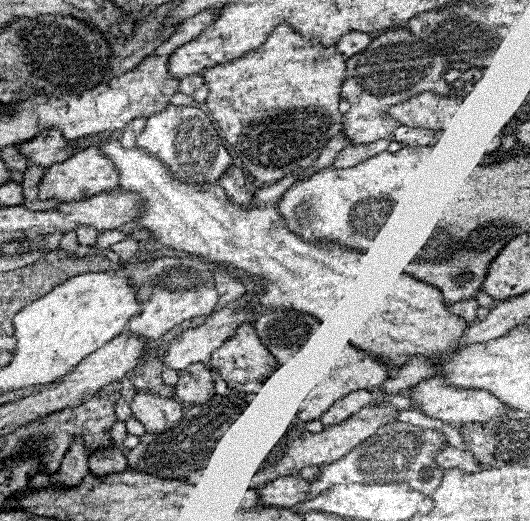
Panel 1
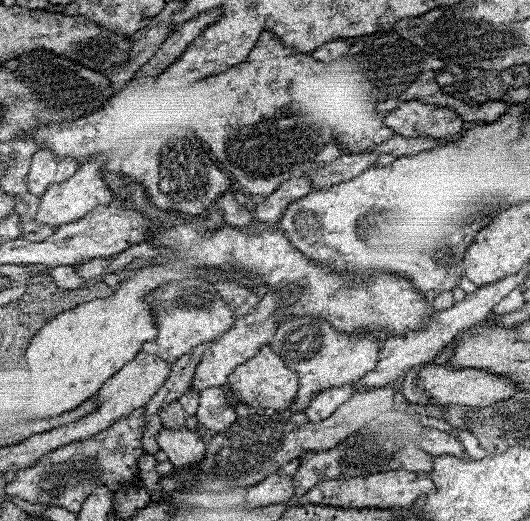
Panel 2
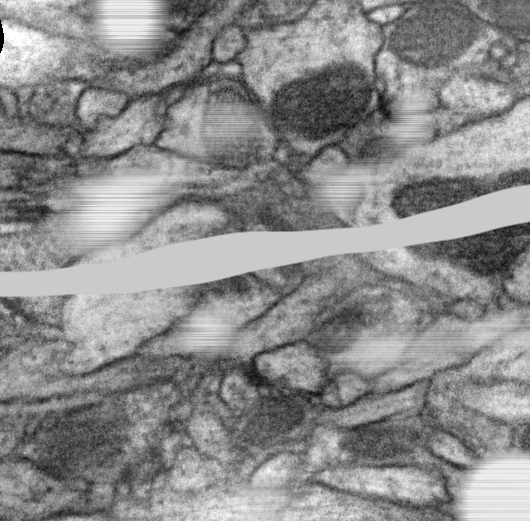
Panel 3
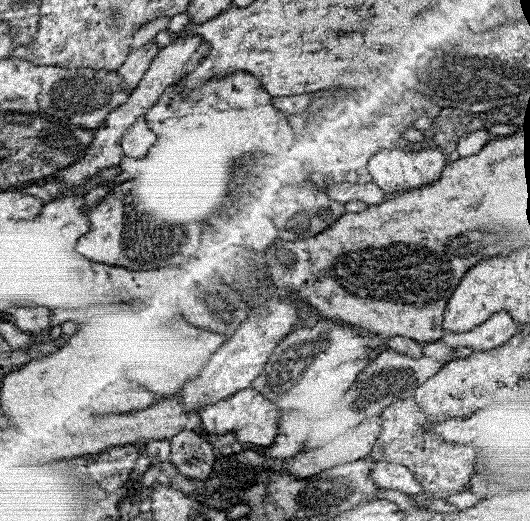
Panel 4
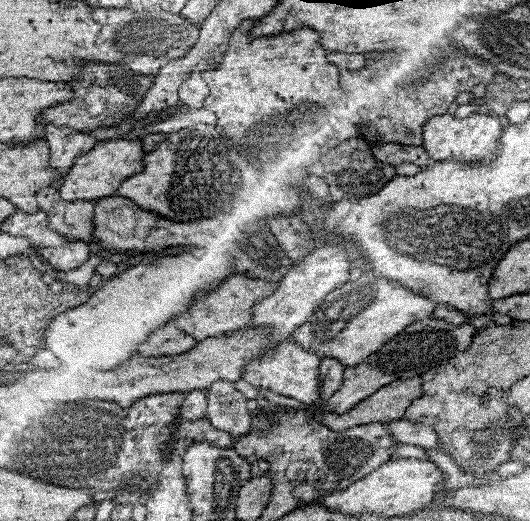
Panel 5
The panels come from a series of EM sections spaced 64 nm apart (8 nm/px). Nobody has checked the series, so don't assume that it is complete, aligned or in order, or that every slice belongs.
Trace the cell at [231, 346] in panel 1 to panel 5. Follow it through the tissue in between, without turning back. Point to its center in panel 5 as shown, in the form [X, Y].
[289, 371]

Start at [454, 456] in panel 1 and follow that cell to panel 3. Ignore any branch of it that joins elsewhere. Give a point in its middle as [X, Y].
[446, 447]

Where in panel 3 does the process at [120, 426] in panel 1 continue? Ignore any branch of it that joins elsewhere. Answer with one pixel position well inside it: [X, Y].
[170, 441]

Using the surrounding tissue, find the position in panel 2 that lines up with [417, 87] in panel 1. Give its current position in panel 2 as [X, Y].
[407, 90]

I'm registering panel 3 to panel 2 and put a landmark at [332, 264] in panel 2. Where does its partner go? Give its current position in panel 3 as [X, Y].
[370, 257]

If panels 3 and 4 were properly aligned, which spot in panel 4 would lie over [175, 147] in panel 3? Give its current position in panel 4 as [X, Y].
[95, 252]

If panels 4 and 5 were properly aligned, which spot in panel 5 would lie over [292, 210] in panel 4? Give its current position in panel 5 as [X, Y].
[342, 166]

